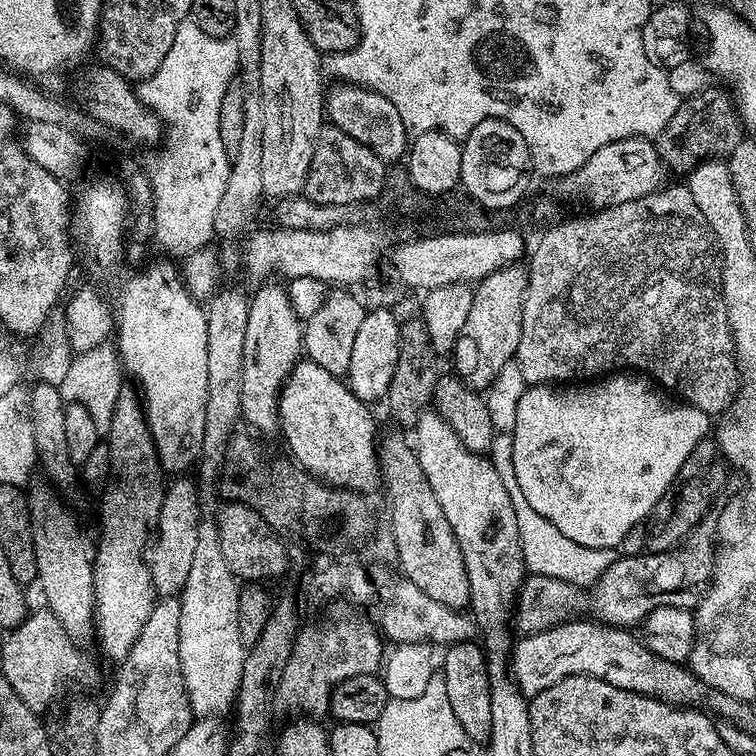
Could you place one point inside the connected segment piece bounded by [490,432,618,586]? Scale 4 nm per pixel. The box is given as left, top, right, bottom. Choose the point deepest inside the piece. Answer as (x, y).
(546, 551)

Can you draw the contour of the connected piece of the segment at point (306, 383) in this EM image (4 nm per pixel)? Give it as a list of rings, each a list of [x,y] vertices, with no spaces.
[[[301,359],[292,367],[280,391],[280,432],[292,451],[291,459],[317,480],[323,480],[335,488],[348,488],[361,494],[369,494],[376,487],[379,489],[382,481],[376,420],[368,408],[371,407],[358,399],[341,377],[330,374],[330,370],[322,370],[322,366],[313,360]]]

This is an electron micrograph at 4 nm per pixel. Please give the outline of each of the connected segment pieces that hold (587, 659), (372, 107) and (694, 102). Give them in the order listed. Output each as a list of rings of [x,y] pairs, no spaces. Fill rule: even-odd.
[[[573,618],[545,632],[521,635],[513,643],[510,671],[523,696],[531,698],[542,694],[542,690],[554,686],[554,682],[562,682],[567,676],[593,676],[610,682],[610,686],[654,696],[669,704],[692,706],[697,703],[695,700],[700,696],[702,685],[684,664],[675,664],[654,654],[643,639],[636,637],[635,640],[627,628],[582,619]]]
[[[340,82],[335,86],[337,88],[329,87],[326,92],[326,116],[331,127],[346,130],[350,138],[370,146],[385,162],[392,162],[399,156],[401,159],[410,147],[410,133],[402,122],[402,114],[398,114],[398,106],[394,106],[390,98],[382,98],[382,94],[361,88],[359,84]]]
[[[709,86],[698,94],[683,97],[678,110],[674,110],[674,118],[670,118],[659,136],[655,137],[654,143],[660,160],[669,173],[687,174],[702,160],[728,157],[734,146],[740,144],[740,113],[731,95],[723,87],[720,88]]]

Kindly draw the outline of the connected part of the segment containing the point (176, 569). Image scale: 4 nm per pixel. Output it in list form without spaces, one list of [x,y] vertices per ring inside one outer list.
[[[184,478],[173,479],[176,481],[173,484],[171,481],[165,487],[162,506],[154,529],[154,543],[150,548],[152,585],[164,598],[175,597],[184,588],[186,574],[190,574],[190,566],[194,563],[194,550],[198,543],[198,526],[202,519],[200,496],[196,493],[197,481],[180,479]]]

